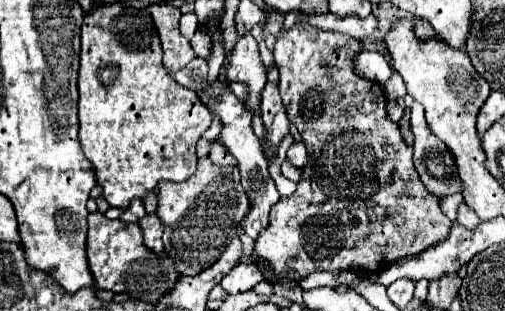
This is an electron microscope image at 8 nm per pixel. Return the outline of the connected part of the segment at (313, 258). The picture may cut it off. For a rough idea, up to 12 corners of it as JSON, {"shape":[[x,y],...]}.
{"shape":[[363,41],[275,43],[309,151],[253,255],[267,283],[381,271],[451,221]]}

